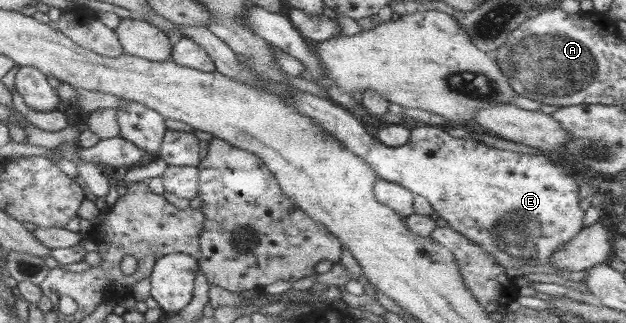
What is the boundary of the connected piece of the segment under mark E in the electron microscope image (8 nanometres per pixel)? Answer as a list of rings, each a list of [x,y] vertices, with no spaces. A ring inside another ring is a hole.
[[[180,25],[184,37],[193,40],[198,46],[208,53],[216,71],[220,75],[229,76],[230,79],[244,81],[247,85],[262,87],[271,93],[284,97],[297,111],[304,116],[309,116],[320,128],[332,135],[340,144],[350,152],[356,153],[365,163],[370,164],[378,177],[395,182],[410,190],[416,195],[423,196],[430,201],[435,214],[446,220],[448,227],[462,233],[468,240],[479,244],[486,252],[494,257],[496,264],[504,269],[521,269],[527,274],[556,274],[563,270],[550,265],[551,254],[571,238],[574,238],[584,224],[584,210],[578,200],[579,184],[568,176],[564,170],[556,166],[556,162],[541,154],[518,154],[509,150],[492,148],[473,137],[455,138],[448,132],[422,123],[411,124],[411,135],[406,144],[399,147],[389,147],[382,144],[375,136],[368,133],[359,117],[350,111],[335,104],[332,100],[322,99],[296,87],[286,84],[269,82],[259,78],[256,71],[248,68],[248,64],[238,61],[235,52],[220,40],[208,27],[191,27]]]

